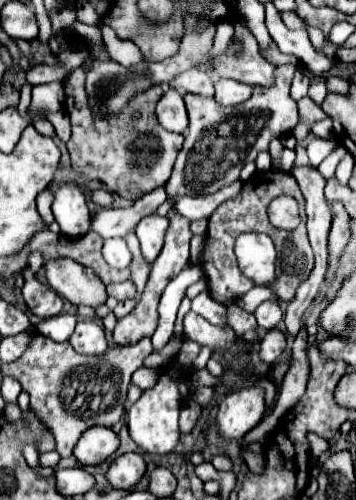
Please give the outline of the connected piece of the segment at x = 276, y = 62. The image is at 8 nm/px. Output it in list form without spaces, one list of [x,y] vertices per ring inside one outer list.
[[[275,42],[269,46],[269,52],[263,54],[267,62],[271,62],[273,66],[281,66],[281,64],[291,64],[291,62],[299,62],[295,56],[287,56],[283,52],[279,52],[279,48],[275,46]]]

